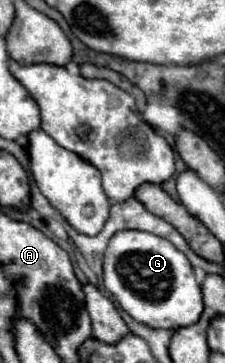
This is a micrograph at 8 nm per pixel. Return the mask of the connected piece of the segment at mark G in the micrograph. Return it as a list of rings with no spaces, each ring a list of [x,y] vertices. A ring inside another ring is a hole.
[[[117,231],[103,257],[103,285],[139,323],[153,329],[179,329],[199,321],[203,313],[201,285],[187,257],[167,239],[147,231]]]

